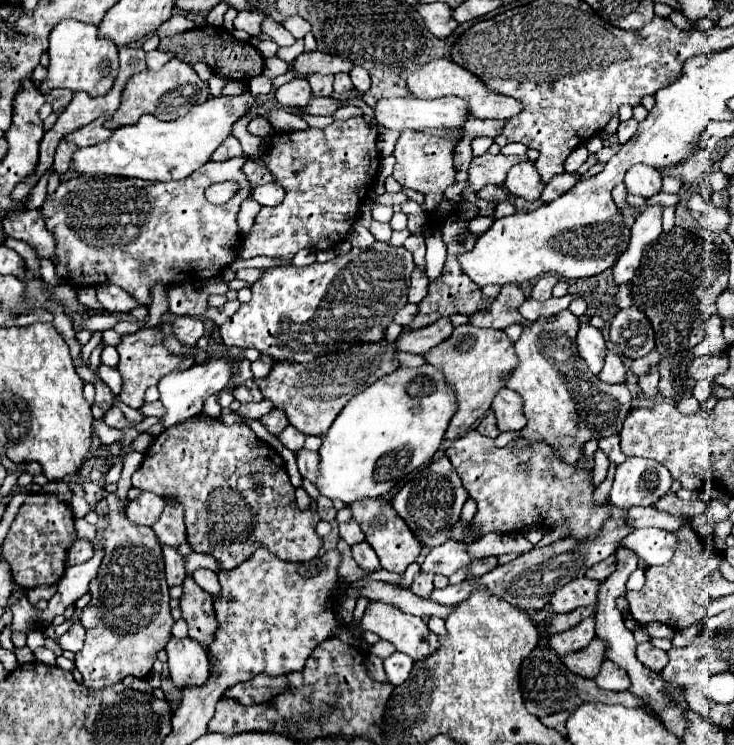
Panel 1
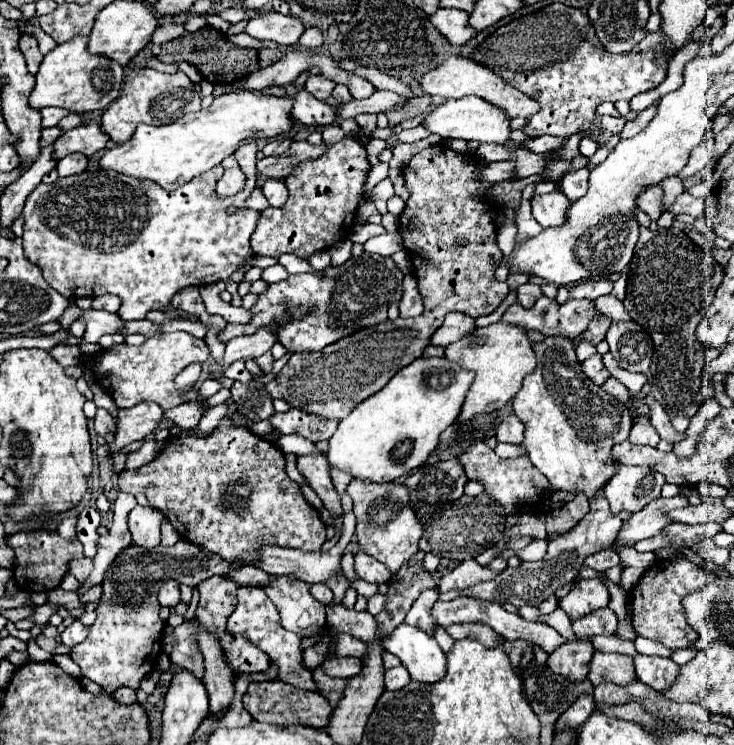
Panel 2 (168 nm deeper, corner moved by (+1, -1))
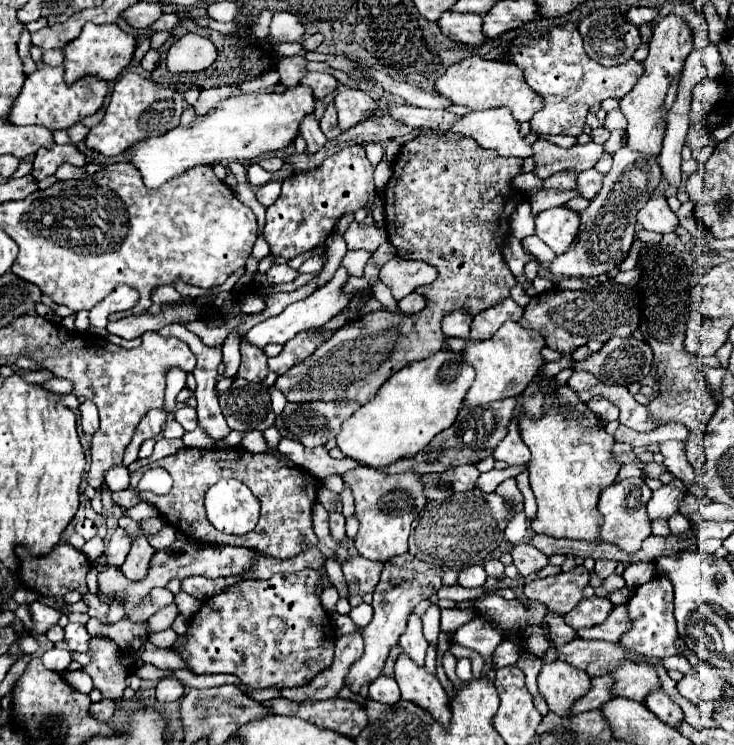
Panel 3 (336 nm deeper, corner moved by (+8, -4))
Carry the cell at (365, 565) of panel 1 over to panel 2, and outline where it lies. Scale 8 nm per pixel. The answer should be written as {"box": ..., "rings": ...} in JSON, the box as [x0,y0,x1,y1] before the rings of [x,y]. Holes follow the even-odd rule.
{"box":[354,551,390,583],"rings":[[[358,551],[356,557],[354,557],[354,569],[356,569],[356,575],[368,583],[386,583],[390,579],[390,573],[388,569],[384,569],[384,565],[380,565],[374,557],[370,557],[368,553],[364,551]]]}

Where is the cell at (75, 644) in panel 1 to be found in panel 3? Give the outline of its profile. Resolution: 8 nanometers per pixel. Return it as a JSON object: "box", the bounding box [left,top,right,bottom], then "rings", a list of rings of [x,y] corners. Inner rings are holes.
{"box":[65,622,89,652],"rings":[[[69,622],[65,626],[65,642],[69,646],[69,650],[75,650],[75,652],[89,652],[89,632],[83,624],[79,622]]]}

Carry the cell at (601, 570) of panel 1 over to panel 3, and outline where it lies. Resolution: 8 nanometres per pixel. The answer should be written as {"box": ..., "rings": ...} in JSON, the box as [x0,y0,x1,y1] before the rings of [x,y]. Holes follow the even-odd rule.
{"box":[595,560,625,578],"rings":[[[597,560],[595,562],[595,574],[599,578],[607,578],[611,574],[623,574],[625,564],[623,562],[613,562],[613,560]]]}

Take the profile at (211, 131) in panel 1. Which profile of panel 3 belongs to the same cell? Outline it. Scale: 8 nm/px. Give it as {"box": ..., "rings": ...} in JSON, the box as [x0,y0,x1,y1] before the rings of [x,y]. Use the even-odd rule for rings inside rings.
{"box":[131,86,315,188],"rings":[[[293,86],[283,94],[239,94],[221,100],[205,116],[197,118],[191,126],[177,126],[163,136],[141,140],[131,146],[131,162],[143,176],[147,188],[159,188],[163,182],[179,176],[181,172],[213,162],[251,162],[269,152],[287,148],[299,134],[299,124],[305,116],[315,112],[315,98],[309,86]]]}

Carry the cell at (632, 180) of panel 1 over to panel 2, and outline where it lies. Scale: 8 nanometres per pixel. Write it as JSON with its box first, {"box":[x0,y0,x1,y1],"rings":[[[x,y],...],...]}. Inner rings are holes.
{"box":[636,185,662,221],"rings":[[[650,185],[644,187],[638,195],[636,195],[636,205],[646,211],[650,215],[652,221],[658,221],[662,209],[660,209],[660,197],[662,197],[662,189],[660,185]]]}

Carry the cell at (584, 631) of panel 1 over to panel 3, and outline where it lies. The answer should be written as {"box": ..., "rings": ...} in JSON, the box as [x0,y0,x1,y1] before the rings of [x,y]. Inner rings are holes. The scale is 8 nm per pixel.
{"box":[539,660,589,718],"rings":[[[561,660],[543,664],[543,670],[539,674],[539,692],[545,696],[549,710],[559,716],[569,718],[571,706],[579,700],[579,696],[583,698],[589,688],[589,676]]]}

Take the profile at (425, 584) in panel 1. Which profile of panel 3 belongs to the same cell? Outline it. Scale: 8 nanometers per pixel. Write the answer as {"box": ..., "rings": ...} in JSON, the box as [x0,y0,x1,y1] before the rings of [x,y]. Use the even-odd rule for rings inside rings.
{"box":[399,614,427,666],"rings":[[[411,614],[409,616],[409,624],[407,624],[407,630],[401,634],[399,638],[399,644],[401,648],[405,650],[405,654],[419,666],[425,664],[425,652],[427,652],[427,640],[423,638],[423,632],[421,632],[421,618]]]}

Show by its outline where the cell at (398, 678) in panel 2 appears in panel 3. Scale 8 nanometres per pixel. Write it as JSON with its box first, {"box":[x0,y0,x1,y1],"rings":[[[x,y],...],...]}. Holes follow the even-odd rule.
{"box":[369,676,399,704],"rings":[[[379,676],[371,686],[369,686],[369,698],[381,704],[397,704],[399,702],[399,686],[393,678]]]}

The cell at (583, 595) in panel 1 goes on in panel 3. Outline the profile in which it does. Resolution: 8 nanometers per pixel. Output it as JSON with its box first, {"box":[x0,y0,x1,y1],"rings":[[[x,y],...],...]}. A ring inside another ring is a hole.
{"box":[563,596,615,630],"rings":[[[593,596],[593,598],[581,600],[581,604],[577,604],[577,608],[573,608],[571,612],[567,612],[567,614],[563,616],[563,620],[565,620],[565,624],[569,624],[573,630],[591,628],[591,626],[597,626],[597,624],[605,622],[613,608],[615,608],[615,606],[613,606],[607,598]]]}

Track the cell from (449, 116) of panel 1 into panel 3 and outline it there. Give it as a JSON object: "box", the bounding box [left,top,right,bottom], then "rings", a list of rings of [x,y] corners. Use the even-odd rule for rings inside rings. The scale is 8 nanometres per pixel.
{"box":[451,108,533,158],"rings":[[[491,108],[481,112],[471,112],[459,120],[451,132],[469,136],[477,140],[483,148],[497,150],[501,156],[531,158],[533,148],[527,144],[525,136],[519,132],[519,122],[511,116],[509,108]]]}

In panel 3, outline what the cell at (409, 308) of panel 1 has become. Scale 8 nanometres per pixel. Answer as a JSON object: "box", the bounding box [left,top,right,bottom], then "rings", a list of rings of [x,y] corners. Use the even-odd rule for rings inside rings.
{"box":[399,292,427,314],"rings":[[[411,292],[409,296],[405,296],[403,300],[399,300],[399,308],[407,314],[415,314],[415,312],[421,312],[423,308],[427,306],[427,300],[425,296],[417,294],[417,292]]]}

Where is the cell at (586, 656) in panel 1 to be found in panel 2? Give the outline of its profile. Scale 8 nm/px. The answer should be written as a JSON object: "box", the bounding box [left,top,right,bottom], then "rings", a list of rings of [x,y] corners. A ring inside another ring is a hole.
{"box":[588,651,634,685],"rings":[[[594,651],[594,657],[592,657],[588,667],[590,667],[588,681],[592,685],[600,685],[604,681],[626,685],[626,681],[634,679],[632,659],[628,655],[622,655],[622,653]]]}

